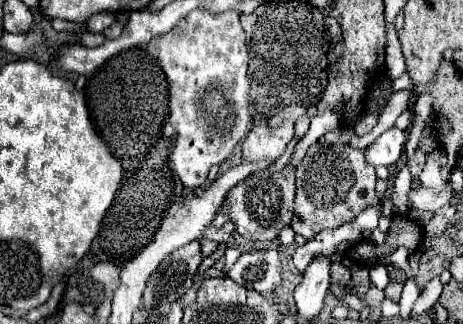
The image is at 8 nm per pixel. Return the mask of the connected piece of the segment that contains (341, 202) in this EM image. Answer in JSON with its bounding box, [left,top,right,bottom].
[292,143,383,241]

